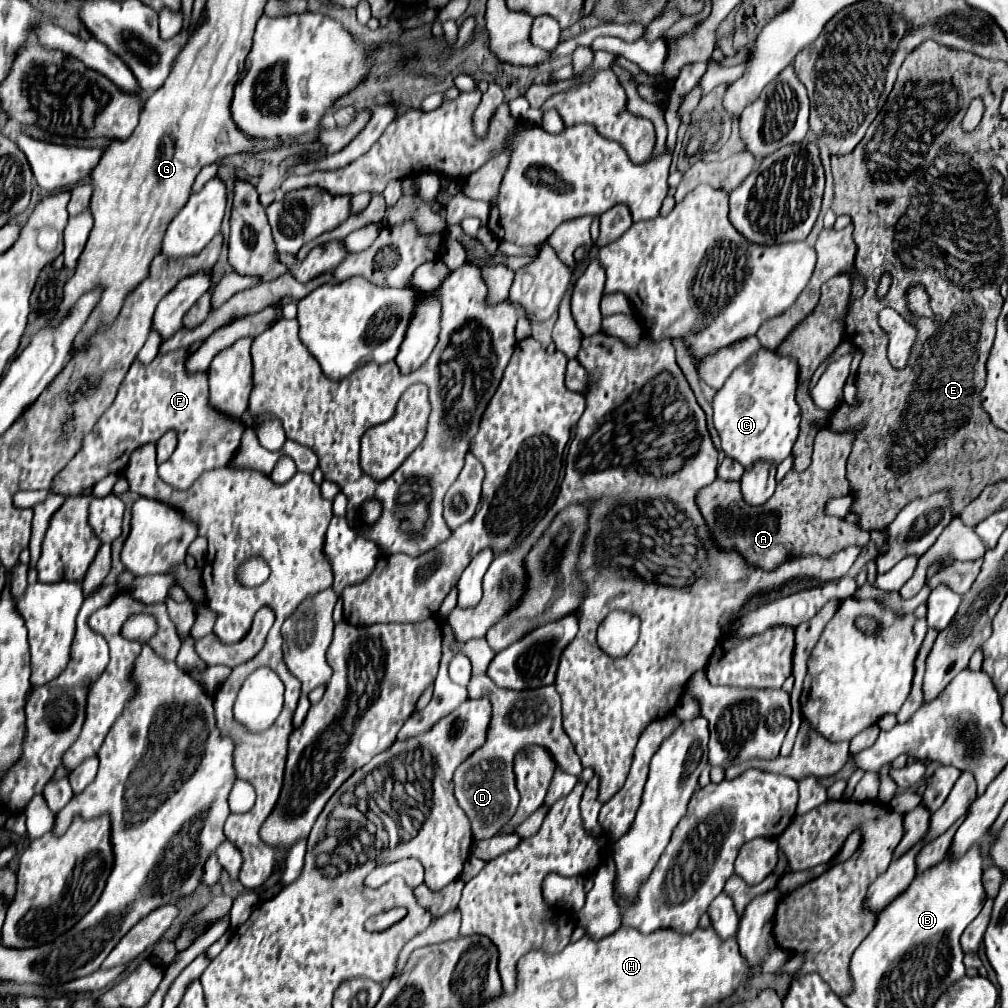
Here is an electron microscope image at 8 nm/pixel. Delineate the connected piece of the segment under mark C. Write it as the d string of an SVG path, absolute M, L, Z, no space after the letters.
M758 349L744 365L734 369L722 389L714 395L714 427L722 441L726 457L750 467L758 459L772 463L784 461L792 453L798 437L800 407L794 399L798 381L798 363L792 357L782 357L772 349Z

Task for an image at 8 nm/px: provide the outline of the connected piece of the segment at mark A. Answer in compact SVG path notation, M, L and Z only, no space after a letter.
M862 425L844 433L822 429L814 441L810 467L802 473L790 469L784 479L778 481L774 495L764 505L752 507L744 503L740 481L716 479L712 485L700 489L696 501L708 527L712 527L716 543L720 543L720 547L724 549L734 547L748 559L748 563L756 567L776 567L776 563L780 563L780 559L784 559L788 551L820 551L820 555L830 555L832 551L840 551L840 547L866 545L870 539L868 531L844 519L826 515L826 499L852 495L850 483L846 479L846 459L860 431Z

